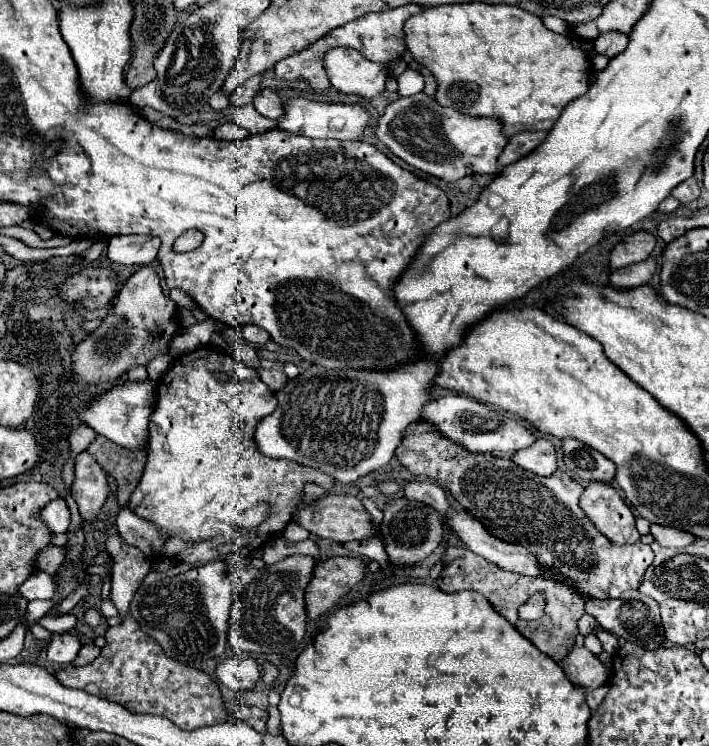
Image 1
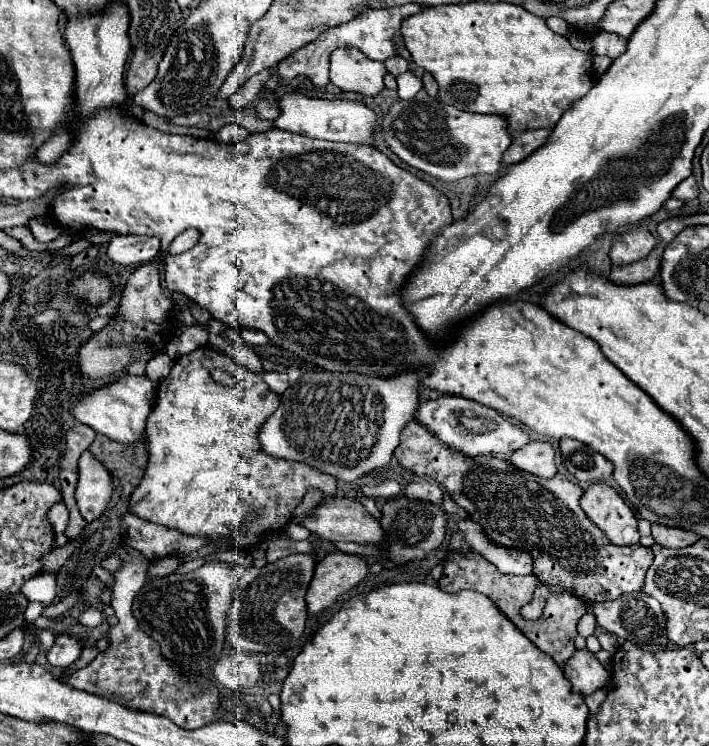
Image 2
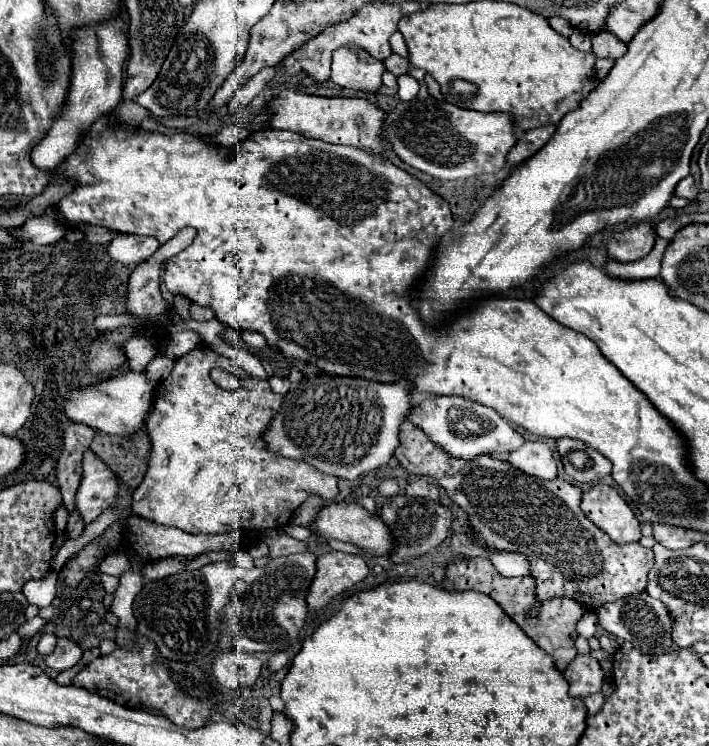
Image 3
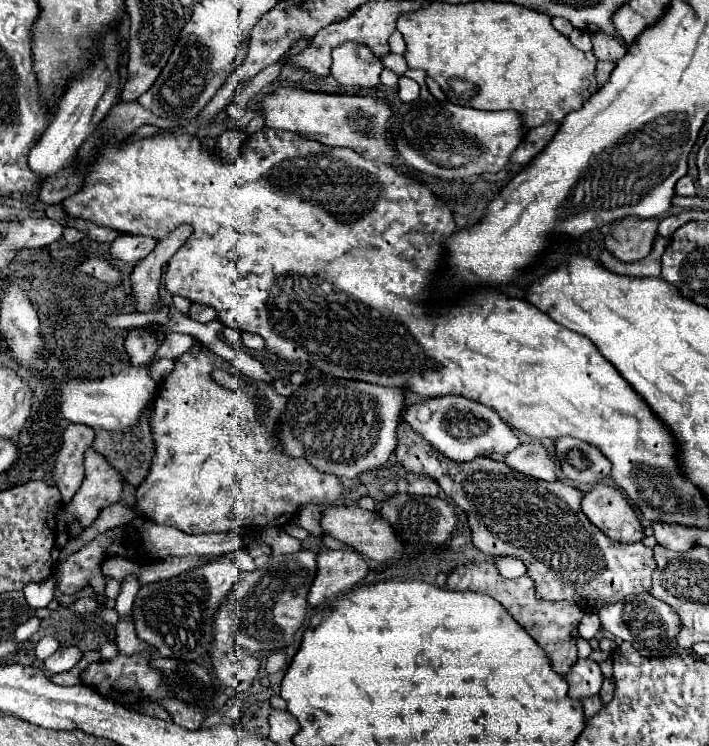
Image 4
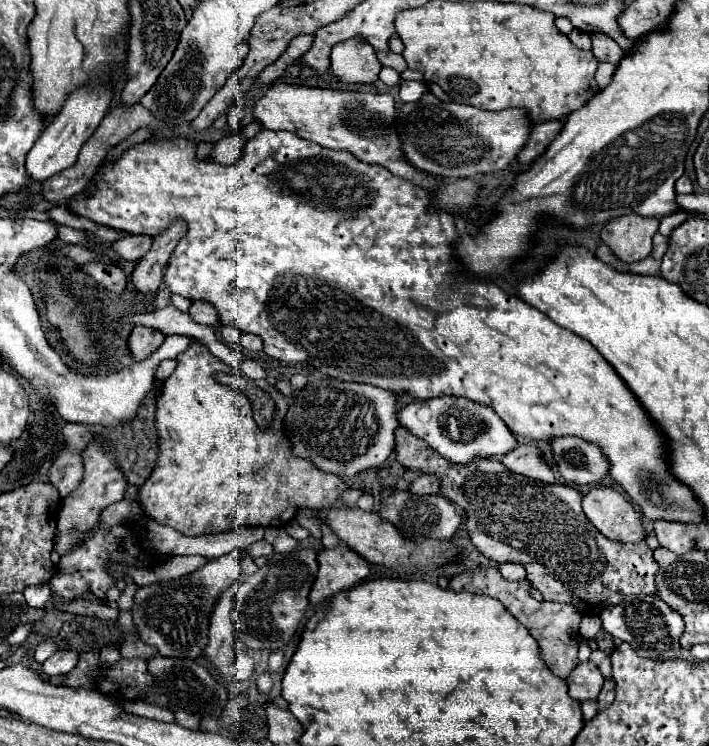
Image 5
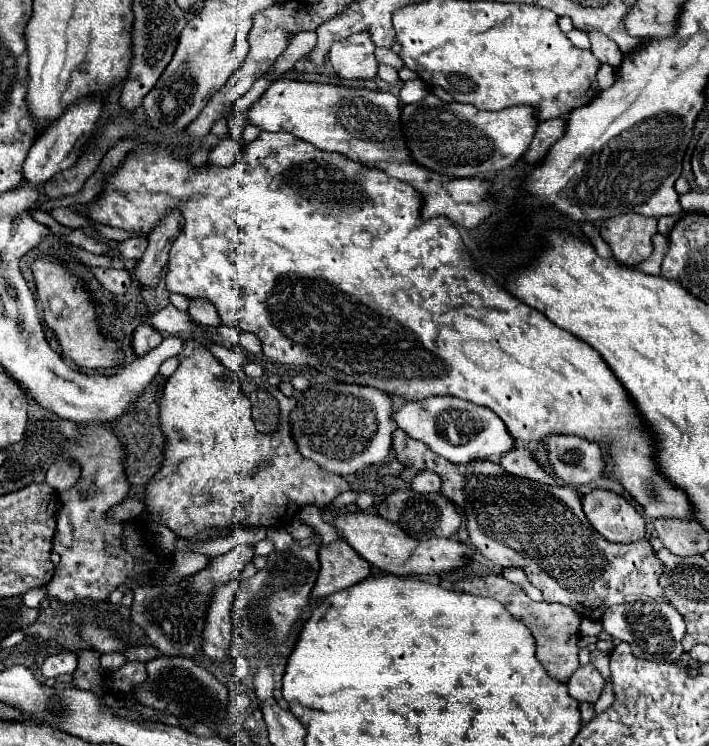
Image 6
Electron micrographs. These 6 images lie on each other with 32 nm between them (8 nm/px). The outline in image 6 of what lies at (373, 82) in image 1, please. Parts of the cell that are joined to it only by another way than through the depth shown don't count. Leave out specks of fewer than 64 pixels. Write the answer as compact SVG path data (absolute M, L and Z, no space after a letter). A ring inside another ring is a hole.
M354 34L346 40L334 42L328 56L334 72L346 80L372 80L378 74L378 60L374 58L374 46L368 34Z

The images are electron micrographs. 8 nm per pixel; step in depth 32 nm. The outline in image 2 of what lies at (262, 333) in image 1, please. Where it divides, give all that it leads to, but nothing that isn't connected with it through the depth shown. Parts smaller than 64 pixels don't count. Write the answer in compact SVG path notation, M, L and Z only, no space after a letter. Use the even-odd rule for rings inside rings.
M244 328L244 330L240 330L240 334L248 344L254 344L254 346L266 346L268 344L268 336L262 330Z

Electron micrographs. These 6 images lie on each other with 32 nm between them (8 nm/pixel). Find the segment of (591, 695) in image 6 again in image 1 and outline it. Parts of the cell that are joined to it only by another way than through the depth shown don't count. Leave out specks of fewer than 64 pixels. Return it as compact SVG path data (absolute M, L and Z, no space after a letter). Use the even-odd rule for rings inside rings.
M578 644L572 646L572 652L568 652L564 664L560 666L572 684L588 690L602 686L604 682L608 682L610 676L610 670L590 650Z

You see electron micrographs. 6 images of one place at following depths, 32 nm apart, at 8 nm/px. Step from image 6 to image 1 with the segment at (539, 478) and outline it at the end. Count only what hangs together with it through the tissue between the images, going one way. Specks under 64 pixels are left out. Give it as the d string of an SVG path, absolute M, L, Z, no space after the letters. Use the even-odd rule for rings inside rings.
M536 440L532 446L524 448L524 450L518 450L512 460L528 470L528 472L534 472L538 476L550 476L556 472L558 468L558 462L556 462L556 448L550 440Z

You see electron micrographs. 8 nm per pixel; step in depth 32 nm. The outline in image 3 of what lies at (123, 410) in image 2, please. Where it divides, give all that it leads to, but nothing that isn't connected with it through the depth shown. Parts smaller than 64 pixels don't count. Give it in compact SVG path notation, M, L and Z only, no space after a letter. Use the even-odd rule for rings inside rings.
M128 370L122 376L110 378L96 386L72 388L70 398L66 402L66 414L74 422L86 424L98 432L106 432L108 436L132 438L144 426L144 420L154 404L154 392L156 392L156 384L148 380L144 372L138 374Z

